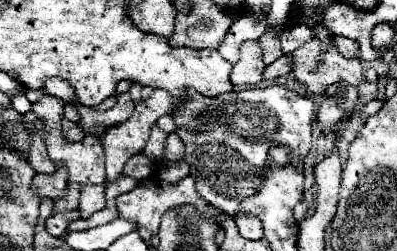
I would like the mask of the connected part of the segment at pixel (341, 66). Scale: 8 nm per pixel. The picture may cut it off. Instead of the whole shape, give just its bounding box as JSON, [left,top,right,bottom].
[292,38,362,94]

